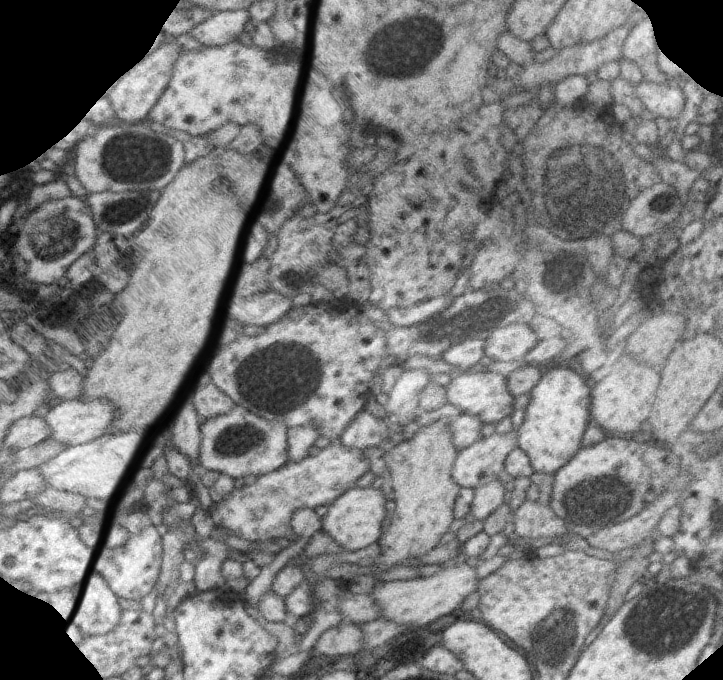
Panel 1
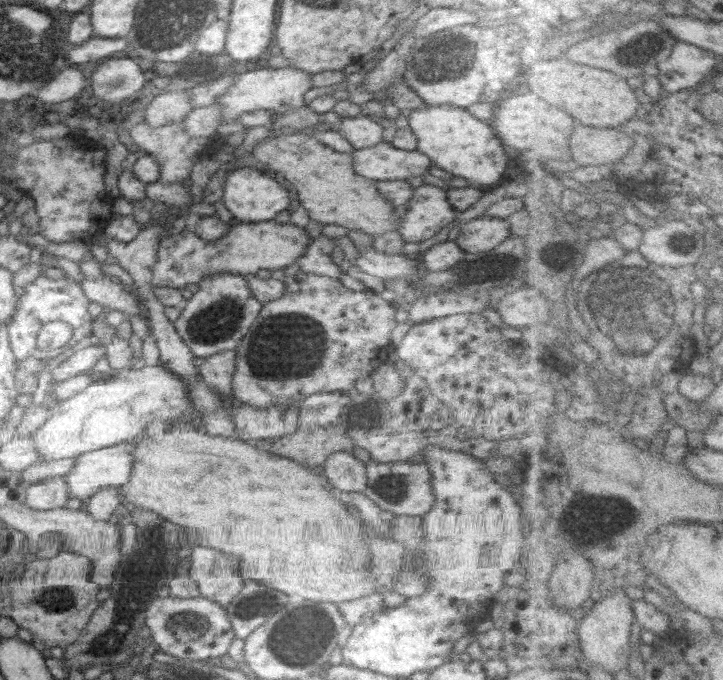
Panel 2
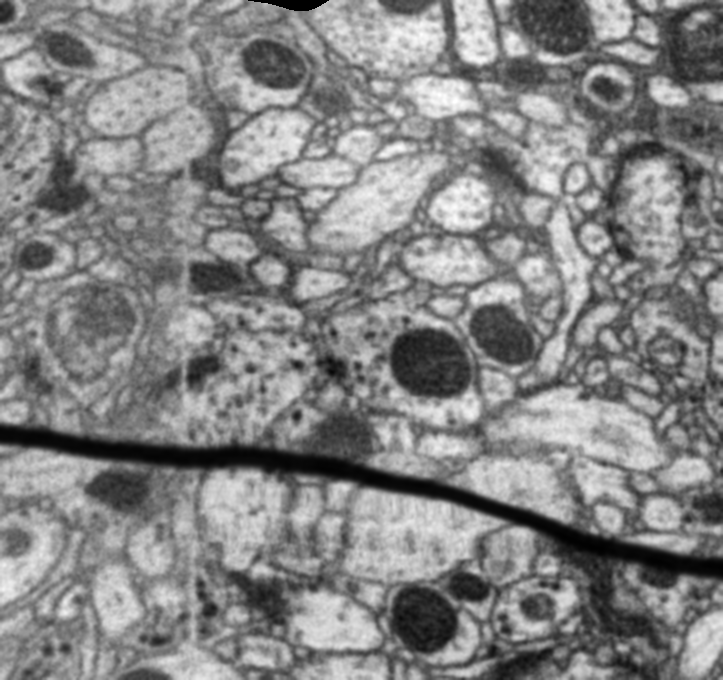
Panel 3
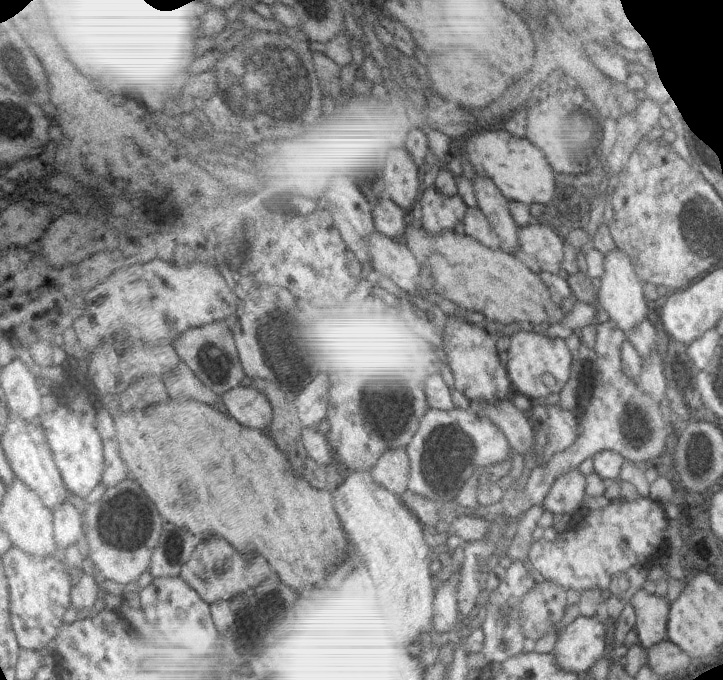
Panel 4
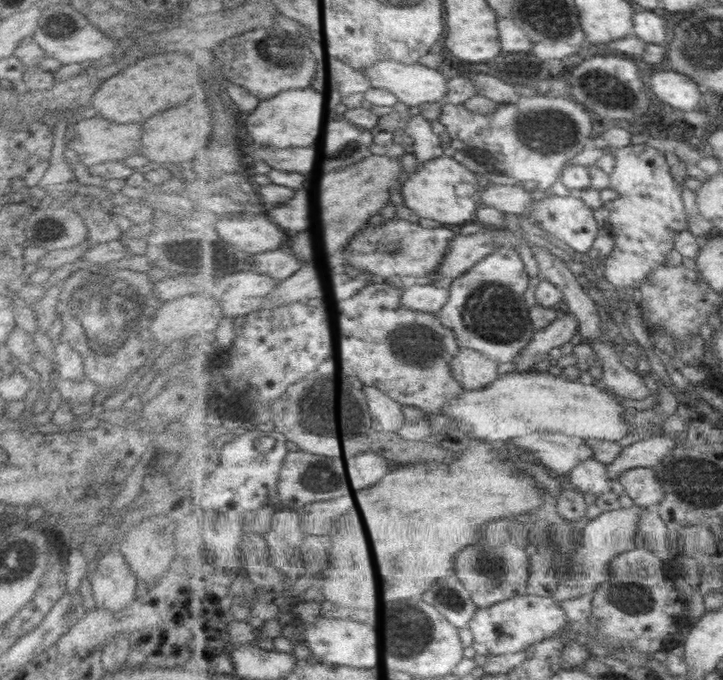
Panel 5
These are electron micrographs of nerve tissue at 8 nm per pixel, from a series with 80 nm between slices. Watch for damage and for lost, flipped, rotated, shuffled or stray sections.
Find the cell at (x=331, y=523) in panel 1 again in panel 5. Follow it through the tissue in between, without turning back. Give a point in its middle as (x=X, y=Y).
(x=431, y=193)

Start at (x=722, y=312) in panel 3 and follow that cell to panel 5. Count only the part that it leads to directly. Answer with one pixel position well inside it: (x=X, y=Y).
(x=721, y=260)

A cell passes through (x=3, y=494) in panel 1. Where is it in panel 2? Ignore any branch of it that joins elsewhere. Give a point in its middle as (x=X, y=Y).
(x=19, y=454)

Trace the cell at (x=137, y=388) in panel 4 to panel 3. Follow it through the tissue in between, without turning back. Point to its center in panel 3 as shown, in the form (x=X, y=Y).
(x=330, y=535)

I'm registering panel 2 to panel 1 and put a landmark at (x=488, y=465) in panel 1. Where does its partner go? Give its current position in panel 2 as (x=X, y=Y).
(x=380, y=155)

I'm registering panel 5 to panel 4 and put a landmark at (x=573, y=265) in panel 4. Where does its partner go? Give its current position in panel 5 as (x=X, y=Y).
(x=372, y=118)

